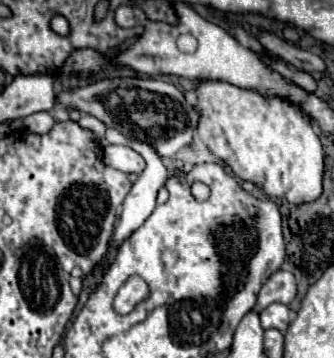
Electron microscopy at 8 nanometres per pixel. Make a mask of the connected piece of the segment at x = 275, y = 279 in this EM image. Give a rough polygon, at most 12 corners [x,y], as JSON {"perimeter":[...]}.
{"perimeter":[[276,271],[258,293],[256,311],[270,303],[290,303],[296,281],[290,271]]}

